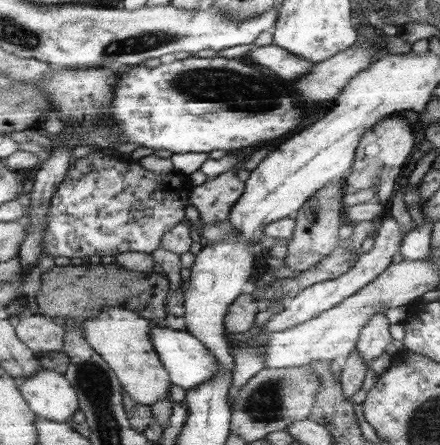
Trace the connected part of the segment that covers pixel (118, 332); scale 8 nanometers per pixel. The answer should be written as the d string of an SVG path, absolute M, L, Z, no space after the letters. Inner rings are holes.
M106 307L101 315L81 321L86 342L116 371L128 394L140 404L151 405L165 396L172 399L171 374L153 343L153 323L126 307Z

